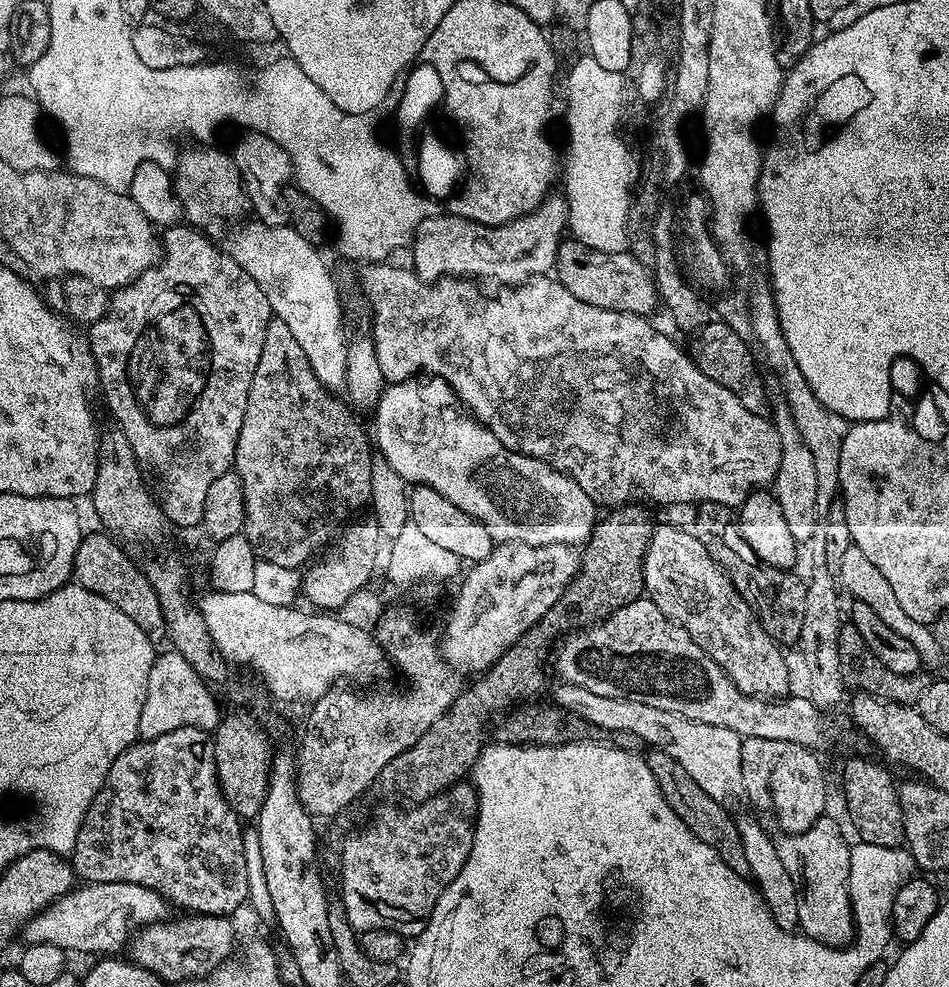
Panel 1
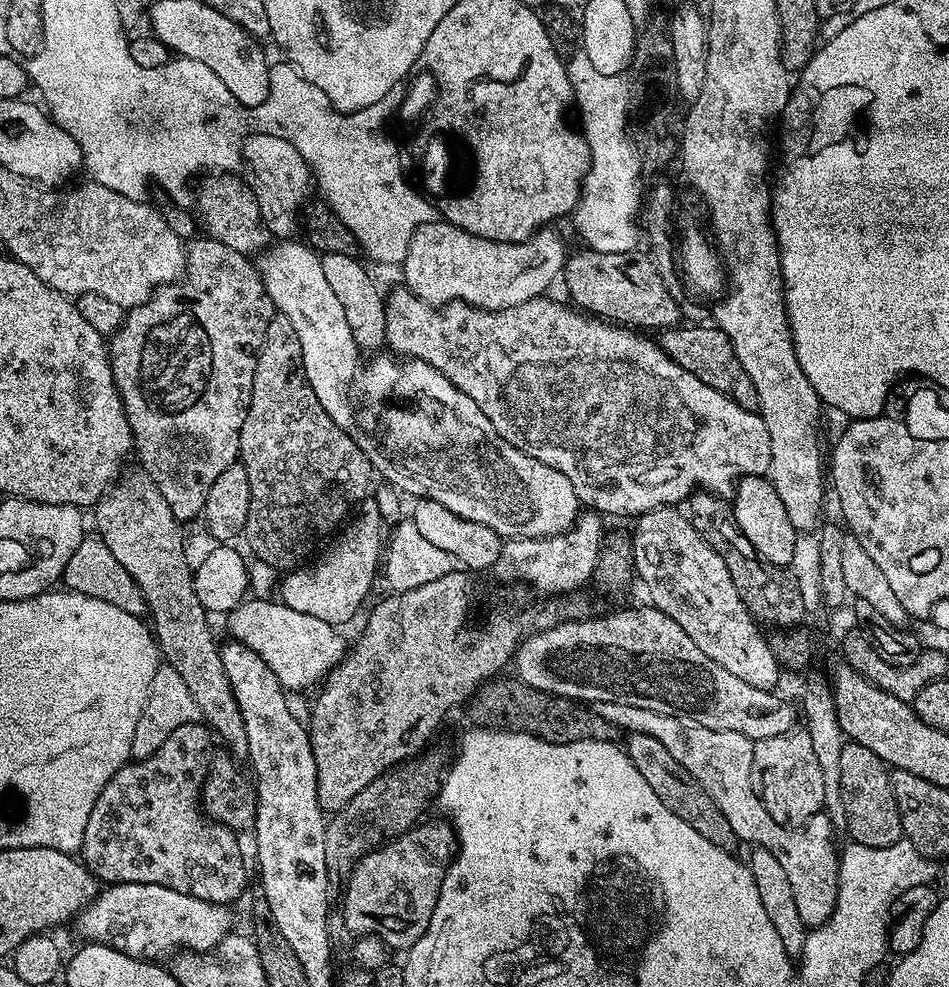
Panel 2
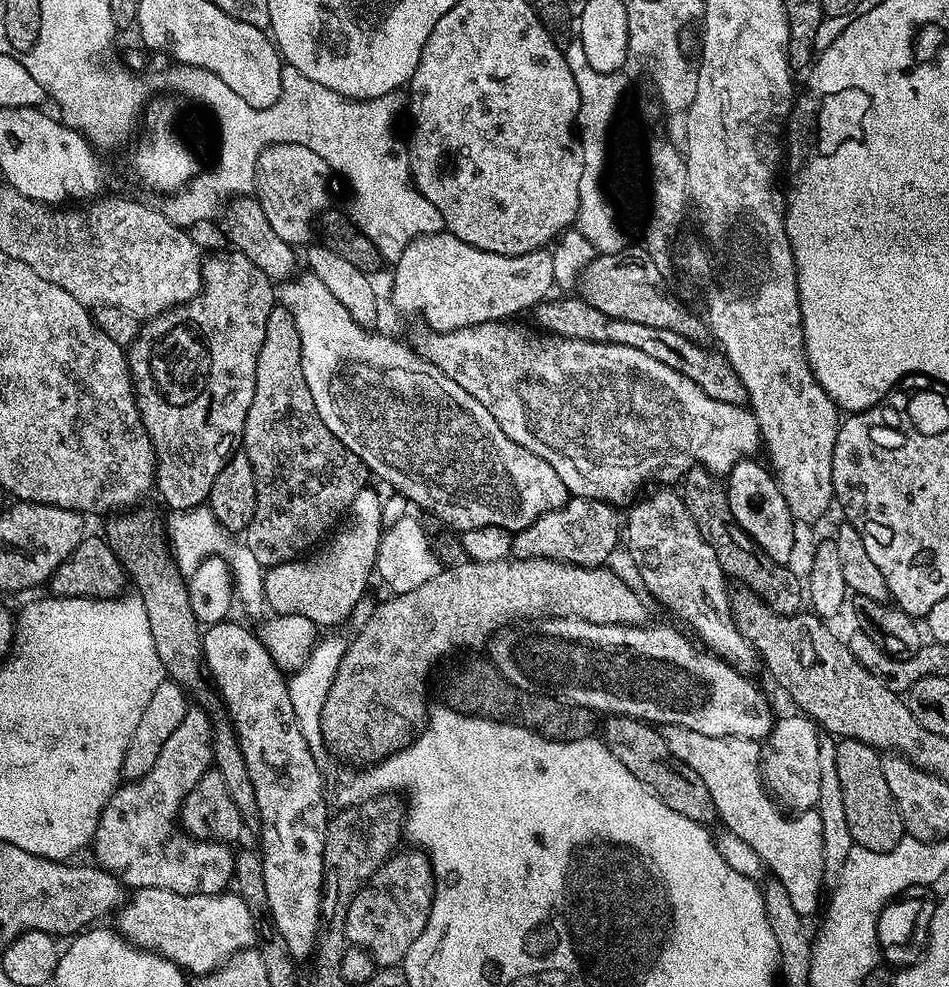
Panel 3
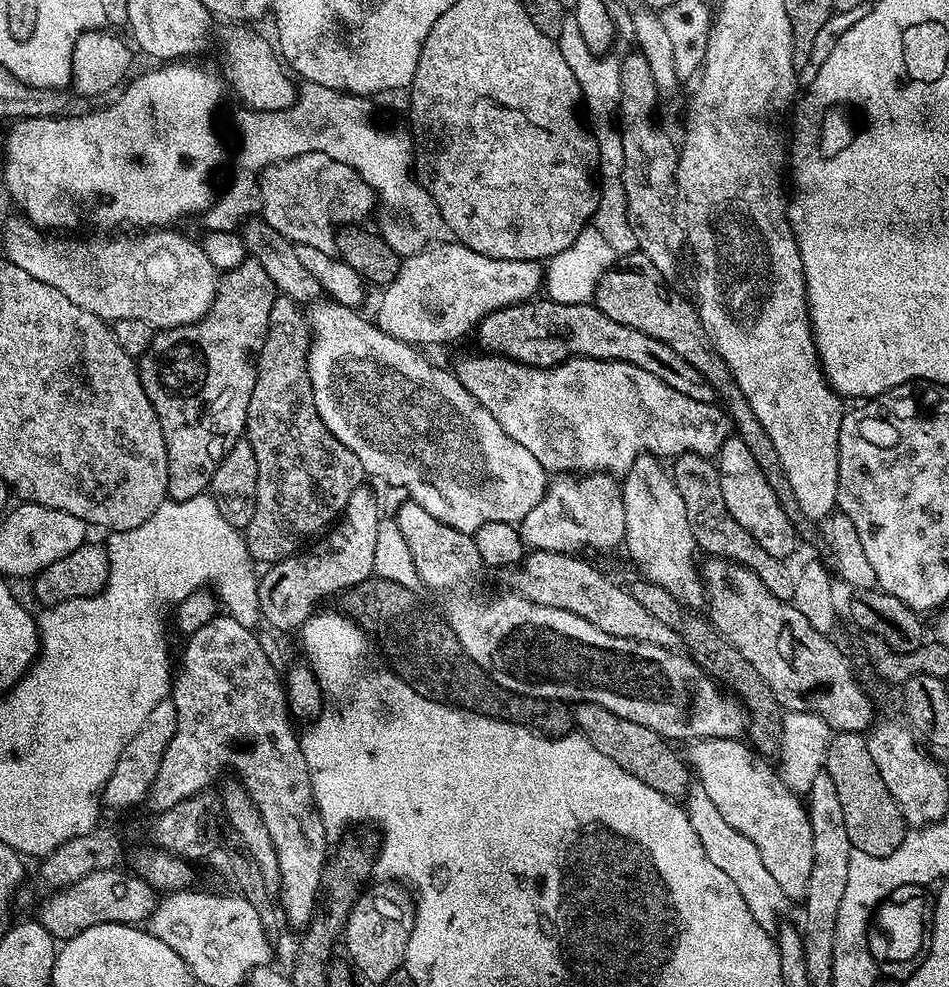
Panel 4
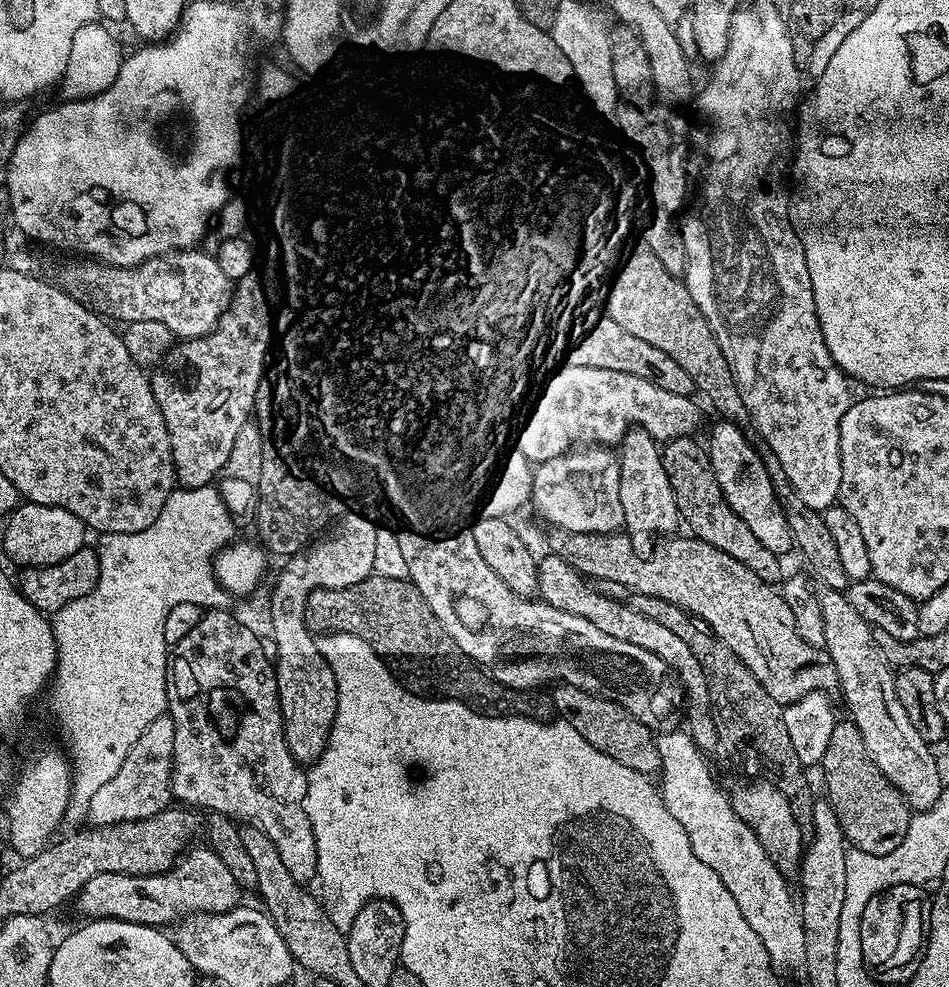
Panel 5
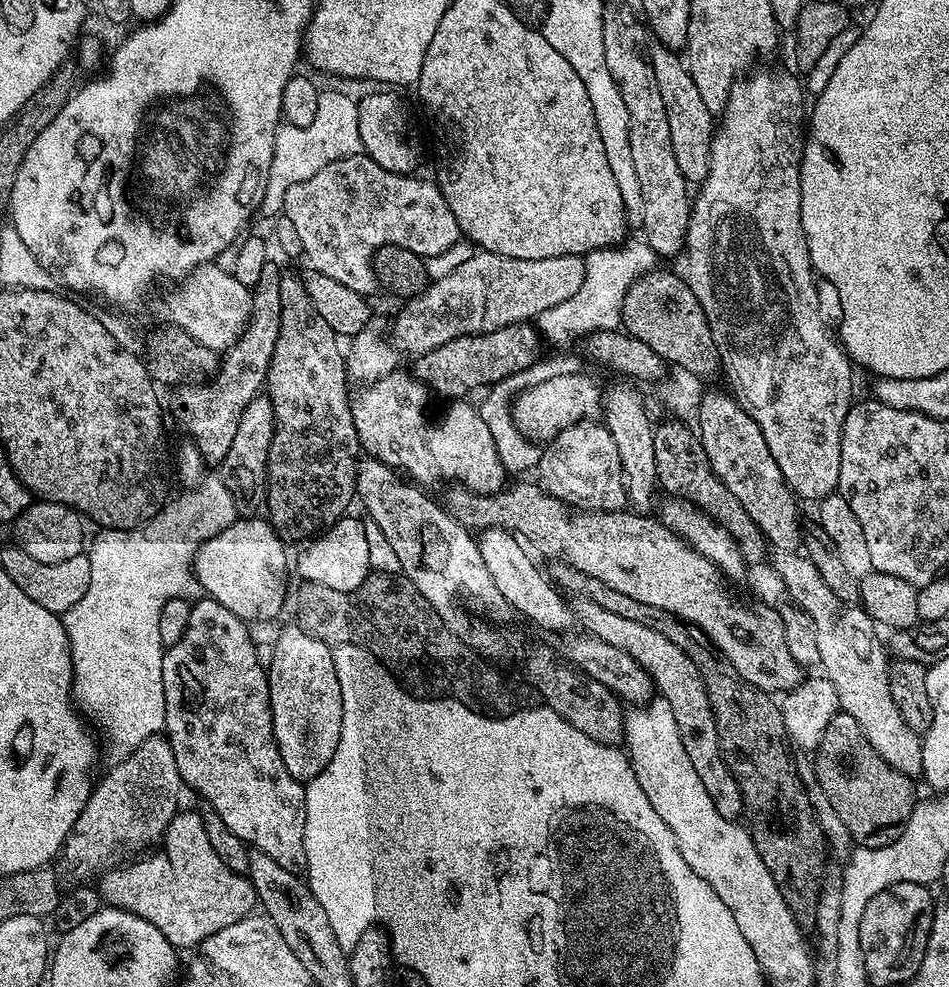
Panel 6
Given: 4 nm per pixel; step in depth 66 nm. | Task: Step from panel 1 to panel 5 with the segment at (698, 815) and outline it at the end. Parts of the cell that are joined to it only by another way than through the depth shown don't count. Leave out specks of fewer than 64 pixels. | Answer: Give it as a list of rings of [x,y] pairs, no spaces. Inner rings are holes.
[[[557,684],[551,689],[552,704],[556,707],[555,715],[565,720],[594,750],[614,758],[614,762],[622,762],[622,766],[630,766],[630,770],[638,770],[643,776],[651,777],[660,771],[660,755],[656,749],[653,729],[647,728],[630,710],[618,706],[608,696],[595,696],[586,690],[578,690],[578,686]]]

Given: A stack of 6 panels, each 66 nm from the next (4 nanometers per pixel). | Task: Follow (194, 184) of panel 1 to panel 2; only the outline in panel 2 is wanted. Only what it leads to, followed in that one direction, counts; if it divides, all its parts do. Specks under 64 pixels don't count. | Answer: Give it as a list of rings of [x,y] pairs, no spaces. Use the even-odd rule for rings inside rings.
[[[217,173],[207,175],[198,192],[198,216],[205,235],[212,240],[222,242],[232,250],[247,256],[263,251],[268,244],[267,229],[263,226],[261,211],[256,195],[245,179],[235,173]]]

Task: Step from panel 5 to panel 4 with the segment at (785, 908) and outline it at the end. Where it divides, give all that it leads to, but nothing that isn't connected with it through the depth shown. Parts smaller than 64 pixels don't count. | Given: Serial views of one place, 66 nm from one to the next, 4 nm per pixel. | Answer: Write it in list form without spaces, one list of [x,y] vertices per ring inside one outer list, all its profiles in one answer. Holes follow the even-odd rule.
[[[699,786],[689,791],[686,797],[686,811],[690,818],[690,826],[694,826],[694,834],[698,834],[702,842],[702,850],[706,850],[706,858],[710,858],[710,862],[714,862],[714,866],[718,866],[718,870],[722,870],[722,874],[726,874],[726,878],[730,878],[730,882],[738,886],[738,894],[742,894],[758,926],[775,929],[781,919],[780,911],[786,907],[786,901],[778,882],[774,882],[774,878],[766,870],[766,865],[762,863],[762,857],[758,855],[754,842],[750,842],[750,838],[744,837],[743,834],[738,834],[738,830],[734,830],[734,826],[730,826],[730,822],[726,822],[726,818],[718,814],[718,806],[710,802],[710,798]]]

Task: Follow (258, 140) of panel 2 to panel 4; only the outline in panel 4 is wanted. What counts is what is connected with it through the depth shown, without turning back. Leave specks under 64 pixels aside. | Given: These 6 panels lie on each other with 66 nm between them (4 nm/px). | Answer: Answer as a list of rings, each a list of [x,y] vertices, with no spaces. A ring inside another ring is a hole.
[[[307,152],[306,154],[298,154],[297,156],[289,156],[281,158],[281,160],[272,164],[260,173],[260,210],[259,215],[277,231],[287,238],[294,245],[301,244],[302,246],[314,246],[314,250],[322,250],[322,254],[330,256],[336,255],[336,229],[343,224],[360,224],[372,212],[372,204],[374,208],[374,193],[372,187],[359,176],[350,166],[346,166],[344,162],[338,162],[334,158],[330,158],[330,154],[318,154],[317,152]]]

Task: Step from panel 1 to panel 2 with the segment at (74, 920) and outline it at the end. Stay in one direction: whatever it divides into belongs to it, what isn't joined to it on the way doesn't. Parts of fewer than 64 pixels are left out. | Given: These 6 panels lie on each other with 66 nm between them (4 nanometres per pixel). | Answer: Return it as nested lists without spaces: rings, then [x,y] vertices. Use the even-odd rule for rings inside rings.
[[[138,882],[110,884],[82,909],[74,921],[74,927],[81,941],[105,944],[130,958],[146,960],[160,958],[163,952],[171,948],[215,949],[220,940],[233,931],[231,911],[233,909],[227,904],[211,904],[166,886]]]

